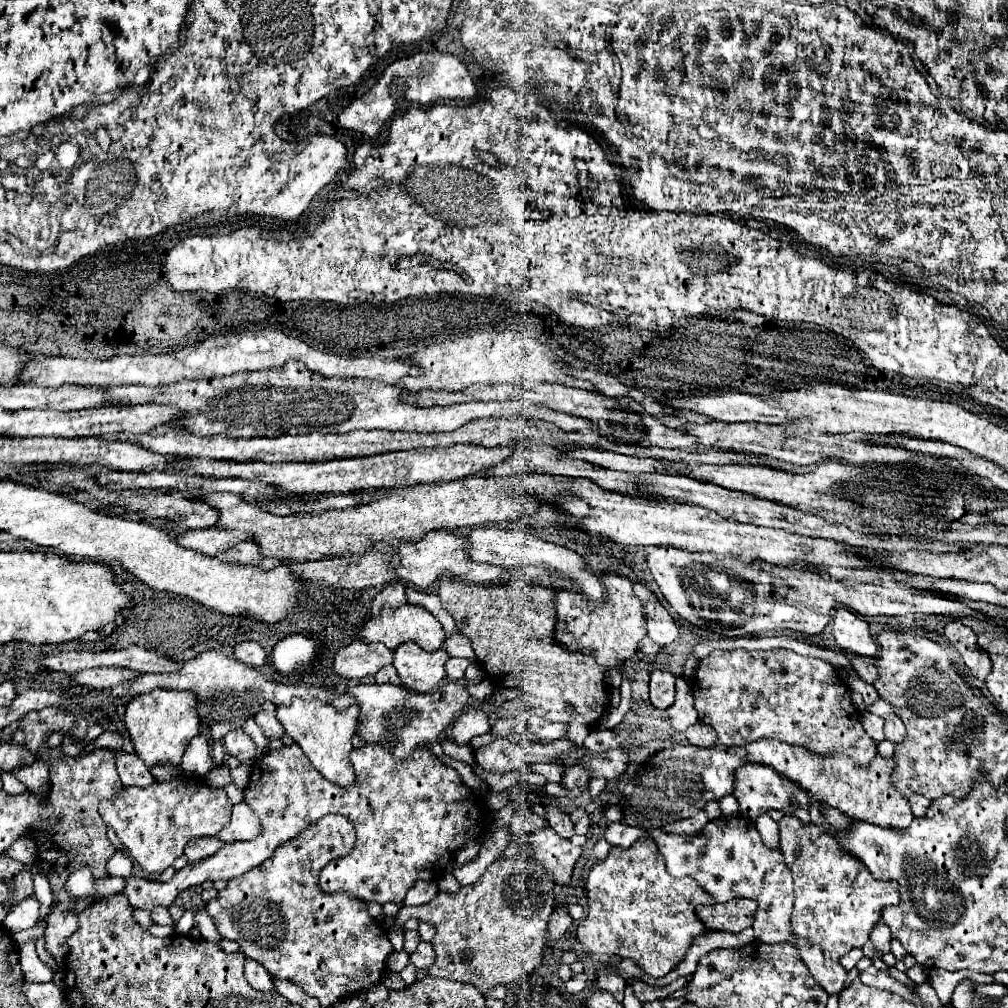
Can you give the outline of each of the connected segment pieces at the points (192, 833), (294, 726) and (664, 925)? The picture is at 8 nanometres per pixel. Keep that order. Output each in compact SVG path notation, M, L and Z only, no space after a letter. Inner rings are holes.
M175 778L169 782L153 782L147 788L123 788L119 796L111 800L103 800L99 804L99 814L109 828L115 830L119 840L125 846L127 856L147 874L161 874L165 868L173 866L173 862L183 854L187 842L199 836L217 836L227 824L231 816L231 802L223 788L209 788L201 778Z
M293 700L291 706L277 708L279 722L283 724L285 732L301 746L313 768L317 768L331 784L337 784L341 788L351 788L355 784L355 772L349 762L349 752L353 750L351 738L355 734L355 716L355 708L337 712L331 704L323 704L321 700Z
M645 836L639 838L631 848L611 848L609 856L593 866L587 878L587 916L577 926L577 940L583 944L583 948L591 954L597 954L603 960L617 958L631 958L643 972L651 974L653 978L663 978L669 974L687 954L693 940L701 936L707 930L727 930L727 932L743 932L751 926L753 914L757 904L753 900L731 900L725 904L715 904L715 898L711 894L703 892L703 888L691 880L691 878L673 878L665 870L665 860L655 844L653 838Z

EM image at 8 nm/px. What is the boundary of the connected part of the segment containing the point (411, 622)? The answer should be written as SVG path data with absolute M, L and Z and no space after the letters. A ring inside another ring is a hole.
M403 604L399 606L397 610L391 610L391 608L383 608L379 616L375 618L369 618L367 624L361 628L361 634L359 634L361 640L365 642L381 642L385 644L389 650L395 650L399 644L403 642L417 642L419 646L423 646L427 652L435 652L443 646L445 642L445 632L443 632L443 626L441 622L431 614L427 612L425 608L421 606L411 606L411 604Z

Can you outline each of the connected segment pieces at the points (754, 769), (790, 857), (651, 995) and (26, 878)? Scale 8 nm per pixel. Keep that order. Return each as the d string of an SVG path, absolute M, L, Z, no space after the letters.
M745 764L743 768L739 768L737 776L735 776L735 798L739 800L739 810L745 818L759 818L761 814L765 814L767 810L793 810L793 808L803 808L803 810L811 810L811 802L809 796L803 788L799 788L795 782L791 782L789 778L781 776L779 772L775 772L769 766L763 764Z
M785 816L779 822L779 848L785 856L785 864L793 874L795 888L795 908L791 914L791 928L799 938L805 938L823 948L825 960L839 960L853 948L861 948L871 934L871 928L881 918L881 910L889 904L899 904L899 884L897 882L879 882L855 856L845 852L835 836L825 832L821 826L801 822L795 816Z
M679 978L679 980L675 980L675 982L671 982L669 986L663 986L663 988L653 988L653 986L649 986L649 984L645 984L645 982L641 982L641 980L635 980L633 982L633 992L635 992L635 996L641 1000L641 1002L651 1002L651 1000L661 1000L661 998L667 998L667 996L671 996L675 990L679 990L679 988L683 988L685 986L685 978Z
M19 872L19 876L13 878L11 888L15 890L15 904L21 902L23 898L27 898L27 894L33 892L33 882L31 882L31 874L29 872Z

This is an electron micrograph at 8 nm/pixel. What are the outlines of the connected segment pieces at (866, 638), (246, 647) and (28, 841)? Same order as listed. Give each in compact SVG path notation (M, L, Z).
M847 608L835 610L833 636L841 650L847 650L859 656L869 656L869 658L877 654L877 644L871 636L869 624Z
M241 642L235 646L235 658L247 666L253 666L253 668L259 668L265 664L267 660L267 652L261 644L257 642Z
M21 836L7 848L5 854L23 864L33 864L37 860L37 842L31 836Z

